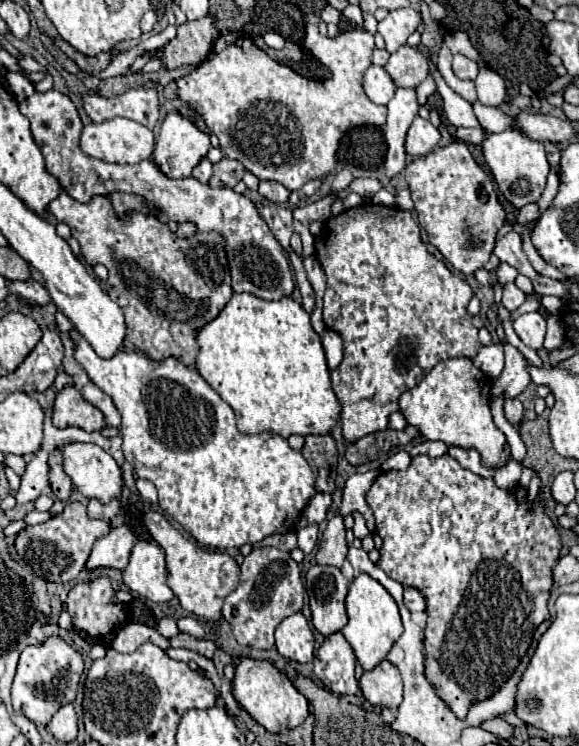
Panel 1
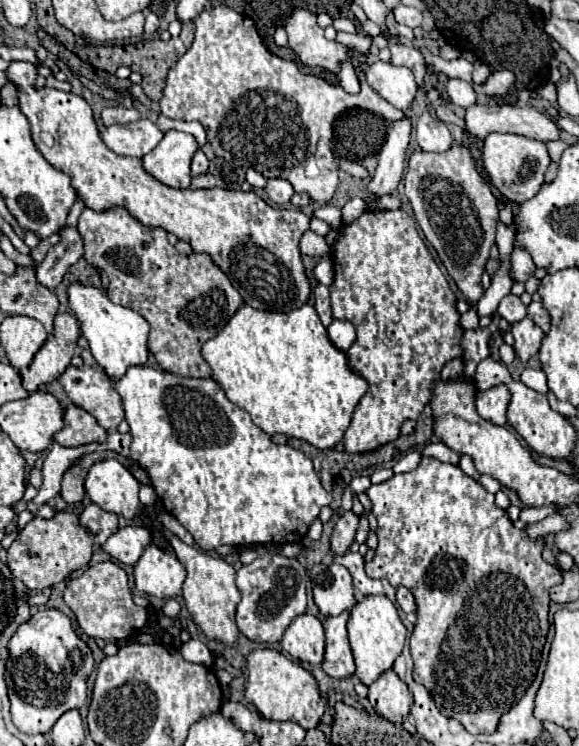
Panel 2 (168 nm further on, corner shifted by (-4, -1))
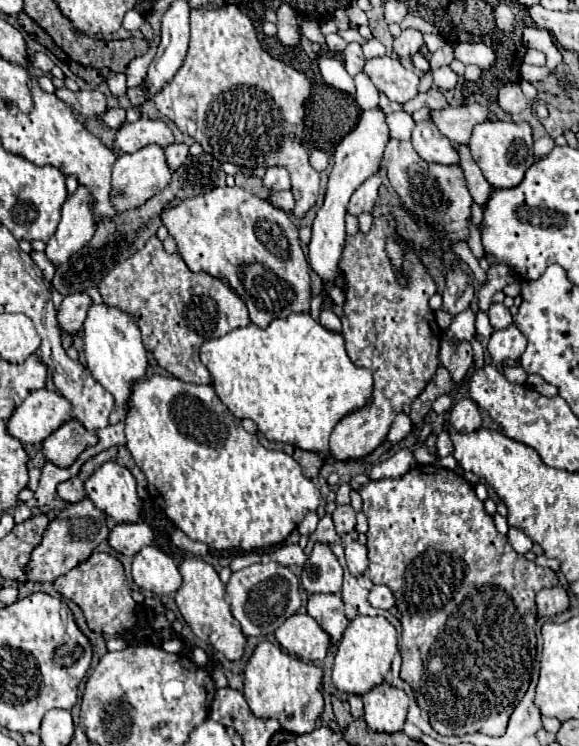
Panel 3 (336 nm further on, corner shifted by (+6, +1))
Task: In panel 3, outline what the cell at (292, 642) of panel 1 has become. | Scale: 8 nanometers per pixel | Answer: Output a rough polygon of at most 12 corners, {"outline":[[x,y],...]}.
{"outline":[[292,615],[274,635],[288,653],[322,661],[328,633],[310,615]]}

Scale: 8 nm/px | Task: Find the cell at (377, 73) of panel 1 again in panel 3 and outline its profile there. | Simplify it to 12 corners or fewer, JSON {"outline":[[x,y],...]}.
{"outline":[[370,59],[364,73],[390,101],[418,95],[420,77],[398,59]]}

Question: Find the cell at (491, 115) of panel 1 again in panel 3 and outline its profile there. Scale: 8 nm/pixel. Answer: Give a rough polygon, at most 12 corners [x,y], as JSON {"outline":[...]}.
{"outline":[[450,67],[432,71],[434,83],[448,91],[456,85],[458,75]]}

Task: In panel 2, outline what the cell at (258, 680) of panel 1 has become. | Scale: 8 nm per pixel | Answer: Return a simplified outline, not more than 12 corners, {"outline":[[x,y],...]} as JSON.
{"outline":[[272,649],[248,655],[244,695],[264,719],[316,727],[314,677]]}

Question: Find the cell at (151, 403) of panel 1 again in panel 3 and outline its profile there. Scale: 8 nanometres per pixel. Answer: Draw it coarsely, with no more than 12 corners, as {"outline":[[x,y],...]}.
{"outline":[[212,385],[132,387],[150,497],[212,549],[284,543],[322,501]]}

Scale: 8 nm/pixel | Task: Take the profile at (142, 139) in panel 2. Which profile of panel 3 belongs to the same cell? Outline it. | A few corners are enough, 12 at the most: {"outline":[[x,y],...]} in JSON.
{"outline":[[138,119],[116,131],[114,147],[134,153],[174,143],[162,119]]}

